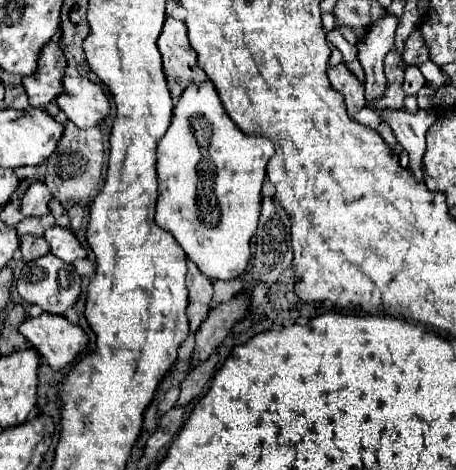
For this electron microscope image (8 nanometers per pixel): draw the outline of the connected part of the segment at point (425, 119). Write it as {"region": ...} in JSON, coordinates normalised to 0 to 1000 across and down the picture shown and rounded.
{"region":[[[833,232],[833,249],[860,270],[873,304],[899,326],[899,360],[912,381],[925,385],[921,334],[930,330],[930,291],[956,253],[956,236],[921,232],[912,245],[899,245],[886,232]]]}

